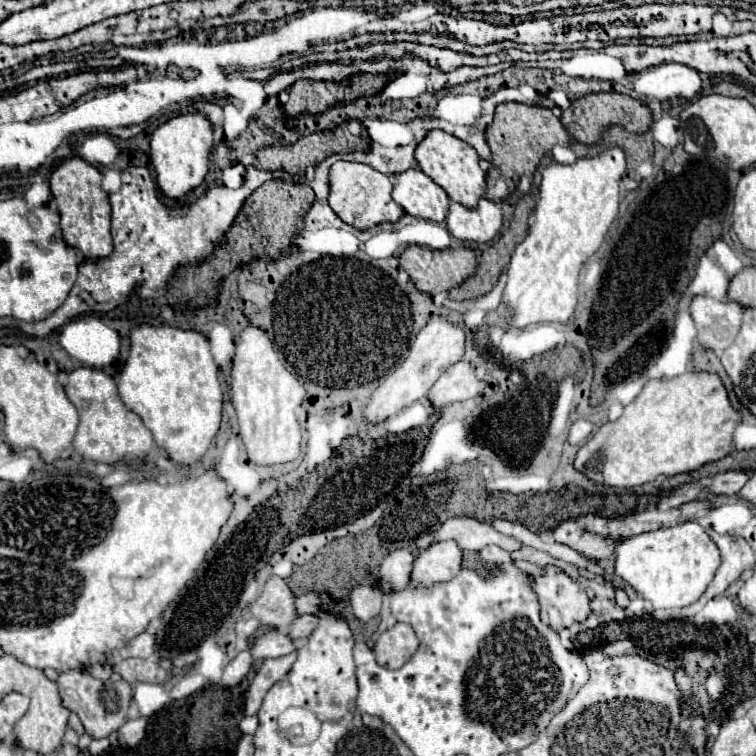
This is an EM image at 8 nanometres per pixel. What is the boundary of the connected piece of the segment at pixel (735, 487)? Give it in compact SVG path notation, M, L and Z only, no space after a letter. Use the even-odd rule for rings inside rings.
M723 472L723 474L715 474L713 480L705 486L707 492L715 494L715 496L733 496L735 492L739 492L743 488L743 484L749 480L749 476L745 472Z

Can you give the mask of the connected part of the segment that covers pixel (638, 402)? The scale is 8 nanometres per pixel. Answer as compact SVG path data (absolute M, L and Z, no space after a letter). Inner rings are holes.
M687 372L687 374L677 376L677 378L671 378L671 380L651 380L651 382L647 382L647 384L643 386L641 394L639 394L631 404L625 406L625 410L623 410L623 414L621 414L619 420L603 424L603 426L593 434L593 438L591 438L585 446L579 448L573 466L575 466L577 472L585 474L585 476L587 476L589 480L593 480L595 484L599 484L599 476L601 476L601 482L603 482L605 486L611 486L611 488L633 488L633 486L641 486L641 484L647 484L647 482L657 480L659 476L675 476L675 474L683 474L683 472L693 472L693 470L703 468L703 466L709 464L709 462L715 462L715 460L725 458L725 456L733 450L733 446L731 446L731 436L733 436L737 424L739 424L739 412L731 406L729 396L727 396L727 390L725 390L725 386L721 384L721 378L719 378L717 374L713 374L713 372Z

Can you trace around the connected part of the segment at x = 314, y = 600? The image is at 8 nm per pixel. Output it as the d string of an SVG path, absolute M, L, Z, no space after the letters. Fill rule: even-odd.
M309 592L309 594L303 594L303 596L297 596L297 612L299 612L299 616L303 616L303 614L319 614L319 610L321 610L319 594Z

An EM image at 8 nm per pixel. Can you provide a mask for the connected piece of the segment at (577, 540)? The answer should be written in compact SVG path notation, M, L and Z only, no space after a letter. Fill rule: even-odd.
M575 520L561 522L553 530L553 538L593 560L611 558L615 554L617 544L623 540L623 538L615 540L615 538L605 538L601 534L593 534L593 532L585 530L585 526L581 526L581 522L575 522Z

